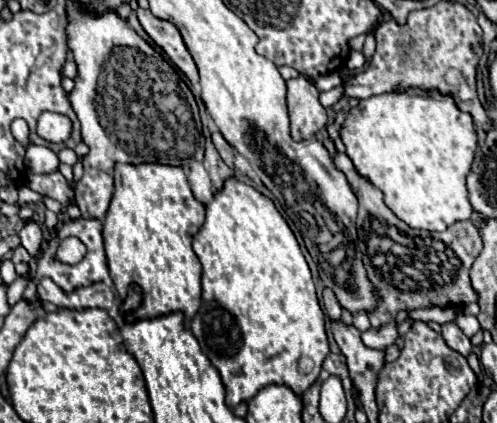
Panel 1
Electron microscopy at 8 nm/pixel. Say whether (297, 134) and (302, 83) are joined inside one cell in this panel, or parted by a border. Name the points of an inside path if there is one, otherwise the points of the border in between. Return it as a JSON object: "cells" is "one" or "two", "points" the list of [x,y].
{"cells":"one","points":[[295,132]]}

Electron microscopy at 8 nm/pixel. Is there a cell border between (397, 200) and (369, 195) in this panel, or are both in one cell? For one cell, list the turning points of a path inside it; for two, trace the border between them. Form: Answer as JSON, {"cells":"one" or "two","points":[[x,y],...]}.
{"cells":"two","points":[[345,152],[352,159],[357,171],[361,175],[368,177],[370,182],[382,191],[384,202],[402,222],[405,222],[413,229],[443,231]]}

